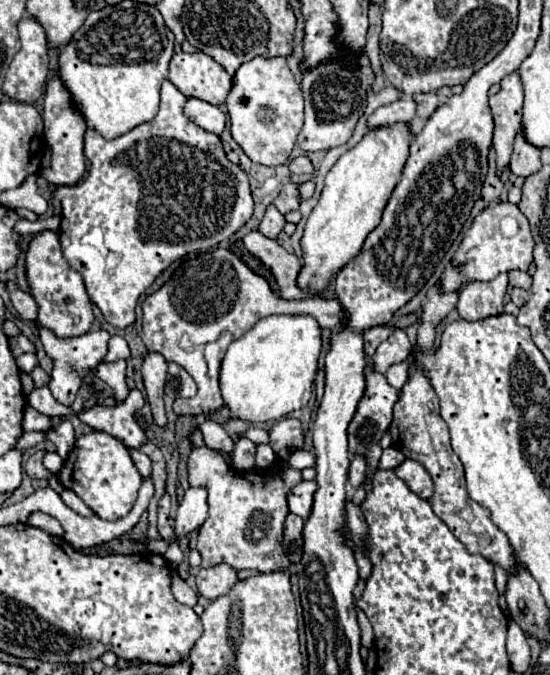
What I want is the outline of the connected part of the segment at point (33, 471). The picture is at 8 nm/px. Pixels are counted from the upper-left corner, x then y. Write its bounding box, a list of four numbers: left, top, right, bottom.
[25,450,53,478]

